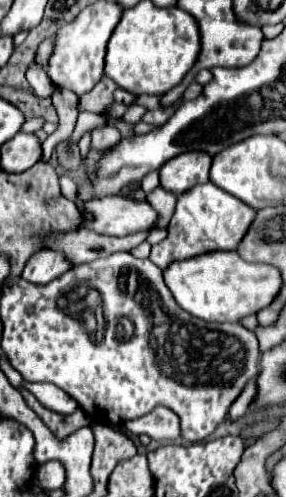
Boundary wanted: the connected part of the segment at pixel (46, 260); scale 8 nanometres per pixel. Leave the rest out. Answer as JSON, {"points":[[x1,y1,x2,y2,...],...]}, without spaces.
{"points":[[42,250,26,262,22,278,28,282,46,284,66,270,70,270,70,262,66,262,64,254,54,254,54,250]]}

